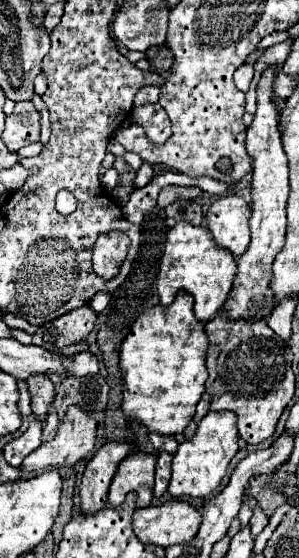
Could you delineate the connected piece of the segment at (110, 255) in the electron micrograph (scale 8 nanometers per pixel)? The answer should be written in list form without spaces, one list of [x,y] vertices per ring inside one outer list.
[[[119,230],[101,234],[93,246],[93,270],[105,280],[113,278],[125,260],[129,245],[129,238]]]

